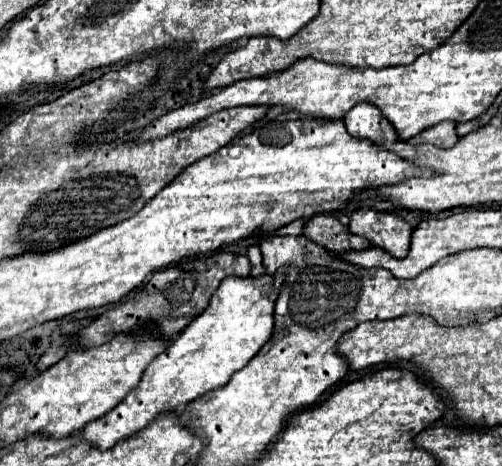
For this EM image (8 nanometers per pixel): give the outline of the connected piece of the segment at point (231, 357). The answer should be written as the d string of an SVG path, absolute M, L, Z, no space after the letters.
M284 272L260 278L224 278L210 300L208 310L194 318L188 328L146 366L140 384L128 392L116 408L84 426L80 432L82 440L100 450L108 450L116 442L144 430L158 414L176 412L188 402L222 388L230 376L244 368L270 340L274 326L274 302L280 294L282 282Z

